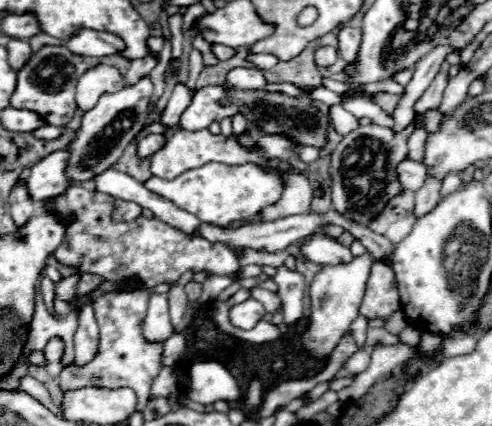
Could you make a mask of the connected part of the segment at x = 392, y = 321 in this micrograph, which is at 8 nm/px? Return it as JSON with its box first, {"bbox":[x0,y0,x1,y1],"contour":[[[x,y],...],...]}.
{"bbox":[384,309,408,335],"contour":[[[400,309],[384,319],[384,329],[388,333],[392,333],[392,335],[398,335],[406,325],[408,325],[408,319],[406,319],[406,315]]]}

